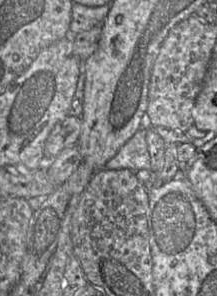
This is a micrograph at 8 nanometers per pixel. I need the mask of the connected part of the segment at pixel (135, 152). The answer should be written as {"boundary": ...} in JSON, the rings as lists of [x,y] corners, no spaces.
{"boundary":[[[143,123],[135,134],[119,149],[116,155],[111,158],[105,165],[106,169],[130,169],[134,172],[139,170],[148,170],[150,174],[153,174],[151,170],[151,158],[148,151],[146,142],[146,130],[149,128],[148,123]]]}

